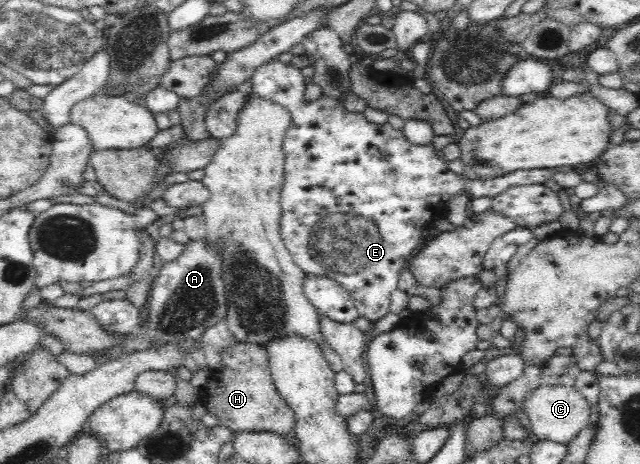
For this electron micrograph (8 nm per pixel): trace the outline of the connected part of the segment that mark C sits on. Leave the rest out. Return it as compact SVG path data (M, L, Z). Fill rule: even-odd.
M541 385L525 394L523 412L531 423L530 433L538 441L552 441L559 444L569 444L579 432L582 432L589 422L591 407L583 395L576 389L565 386Z

